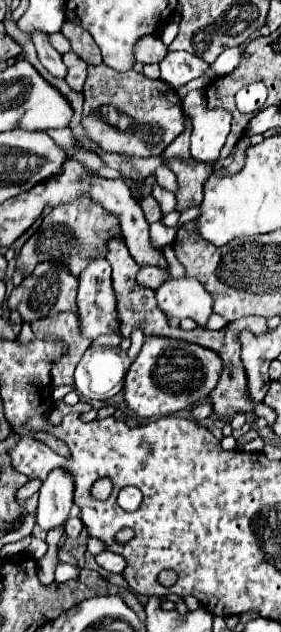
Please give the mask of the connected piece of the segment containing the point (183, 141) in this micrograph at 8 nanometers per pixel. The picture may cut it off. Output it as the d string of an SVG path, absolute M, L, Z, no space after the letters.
M186 124L186 130L164 150L164 154L162 154L162 160L164 160L164 164L170 160L170 158L180 158L187 164L194 164L197 162L192 158L189 152L190 145L190 124Z

